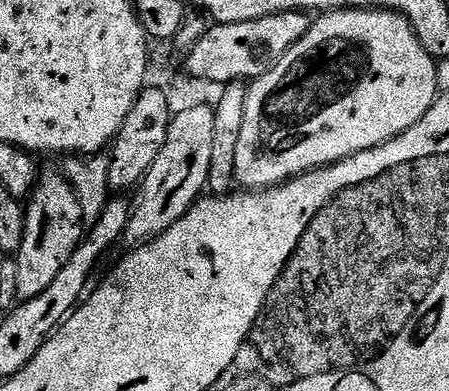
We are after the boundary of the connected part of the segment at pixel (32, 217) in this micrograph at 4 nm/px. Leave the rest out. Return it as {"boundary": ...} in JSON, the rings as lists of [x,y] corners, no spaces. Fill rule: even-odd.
{"boundary":[[[41,174],[36,180],[31,195],[26,200],[24,209],[26,217],[26,233],[22,236],[22,249],[16,254],[17,300],[33,299],[42,293],[58,277],[62,265],[70,261],[70,257],[79,249],[86,234],[86,224],[83,219],[82,205],[75,195],[74,189],[63,174]]]}

